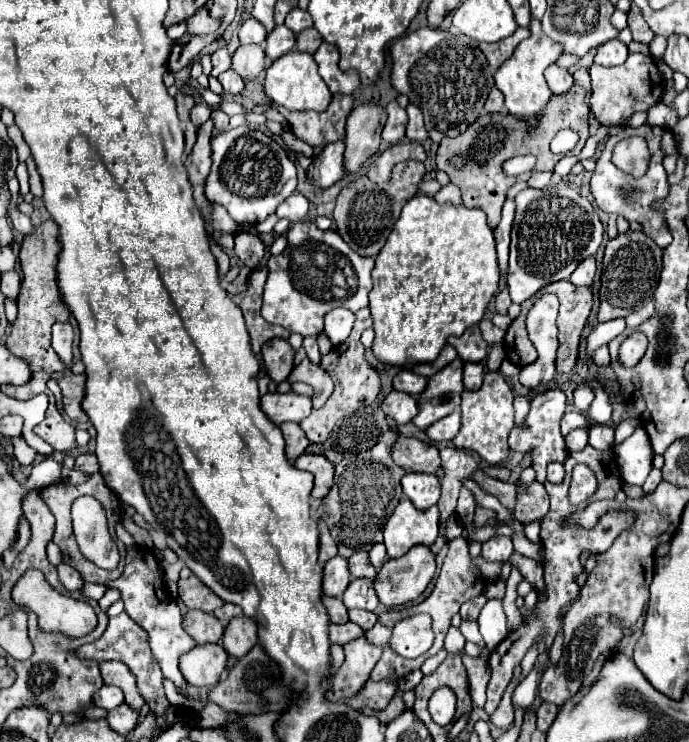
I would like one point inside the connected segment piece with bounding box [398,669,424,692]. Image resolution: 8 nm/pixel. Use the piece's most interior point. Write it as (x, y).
(409, 682)

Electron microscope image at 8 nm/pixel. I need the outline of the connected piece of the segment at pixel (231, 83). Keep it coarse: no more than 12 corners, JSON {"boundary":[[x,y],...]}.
{"boundary":[[232,68],[218,76],[226,94],[238,96],[242,80]]}

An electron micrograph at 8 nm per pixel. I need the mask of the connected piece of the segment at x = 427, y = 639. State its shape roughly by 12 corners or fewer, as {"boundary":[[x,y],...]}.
{"boundary":[[426,614],[400,620],[391,647],[413,659],[432,646]]}

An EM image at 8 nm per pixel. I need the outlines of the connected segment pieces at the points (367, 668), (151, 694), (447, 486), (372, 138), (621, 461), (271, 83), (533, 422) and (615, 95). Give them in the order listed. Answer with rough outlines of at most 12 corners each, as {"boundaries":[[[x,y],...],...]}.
{"boundaries":[[[366,638],[344,644],[328,700],[356,696],[382,650]],[[126,614],[110,618],[78,658],[118,660],[164,726],[166,708],[158,662],[146,632]],[[442,448],[444,478],[438,502],[446,520],[456,508],[460,480],[478,466],[468,452]],[[364,102],[346,120],[348,172],[376,154],[386,110]],[[642,426],[614,446],[620,476],[642,486],[652,470]],[[312,54],[272,62],[264,92],[288,110],[324,112],[332,92]],[[540,392],[522,426],[510,432],[510,448],[530,454],[536,482],[546,482],[550,462],[564,464],[560,434],[566,394]],[[646,54],[592,64],[590,110],[604,126],[660,102],[664,80]]]}

